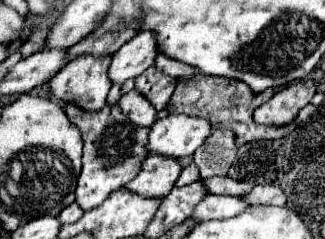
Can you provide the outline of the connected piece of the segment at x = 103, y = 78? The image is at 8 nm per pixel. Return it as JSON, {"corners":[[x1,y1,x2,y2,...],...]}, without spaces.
{"corners":[[83,55,67,63,51,81,51,93,61,103,73,103,83,111,97,111,105,107,105,97,111,89,107,67,111,57]]}

